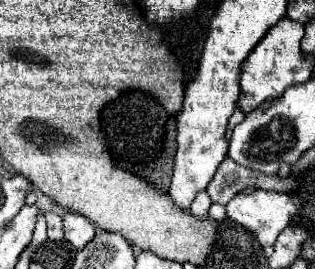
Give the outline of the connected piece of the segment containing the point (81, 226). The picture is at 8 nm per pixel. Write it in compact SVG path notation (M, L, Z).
M67 213L63 217L63 233L75 249L83 249L83 245L87 245L95 237L95 225L83 215Z

